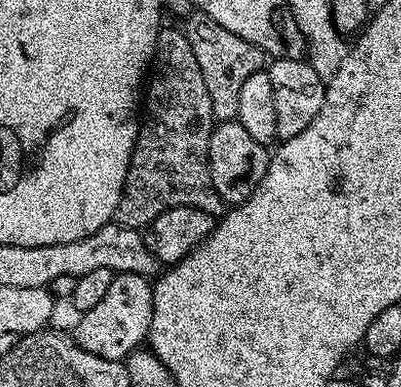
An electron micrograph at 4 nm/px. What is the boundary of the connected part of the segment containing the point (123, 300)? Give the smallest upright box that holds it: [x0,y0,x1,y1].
[72,273,154,362]

